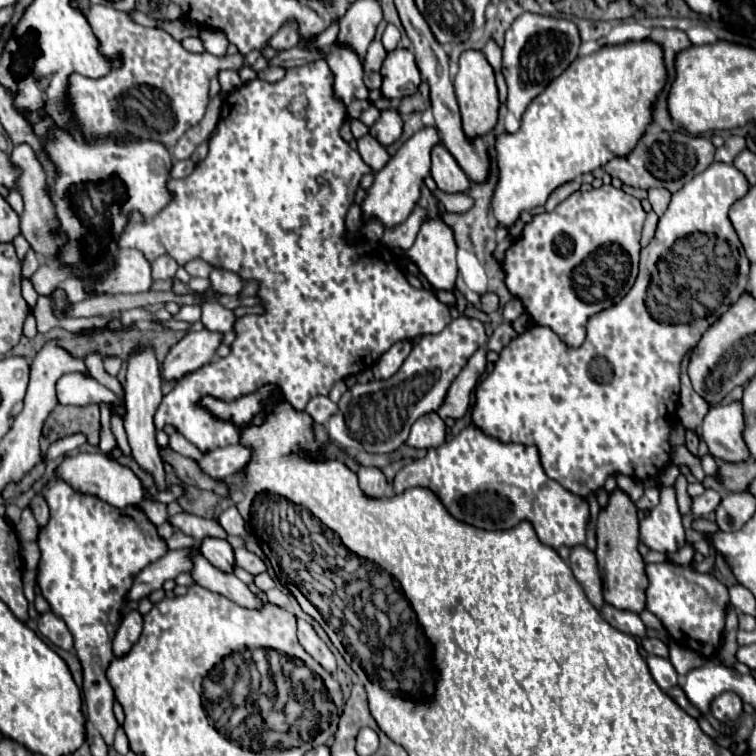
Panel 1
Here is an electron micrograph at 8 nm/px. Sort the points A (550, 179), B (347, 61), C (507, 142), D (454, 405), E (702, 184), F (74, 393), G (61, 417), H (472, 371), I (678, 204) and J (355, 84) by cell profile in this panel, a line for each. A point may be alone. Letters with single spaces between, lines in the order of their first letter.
A C
B J
D H
E I
F
G

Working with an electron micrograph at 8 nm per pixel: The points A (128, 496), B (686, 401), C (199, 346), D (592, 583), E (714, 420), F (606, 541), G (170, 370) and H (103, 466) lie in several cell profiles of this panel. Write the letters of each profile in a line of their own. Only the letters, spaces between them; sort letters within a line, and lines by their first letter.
A H
B
C G
D
E
F

